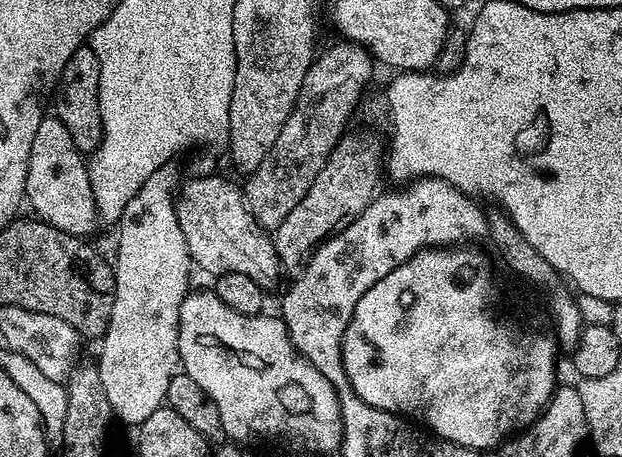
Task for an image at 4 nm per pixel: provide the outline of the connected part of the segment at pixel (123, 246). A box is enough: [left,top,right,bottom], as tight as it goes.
[96,160,192,427]

